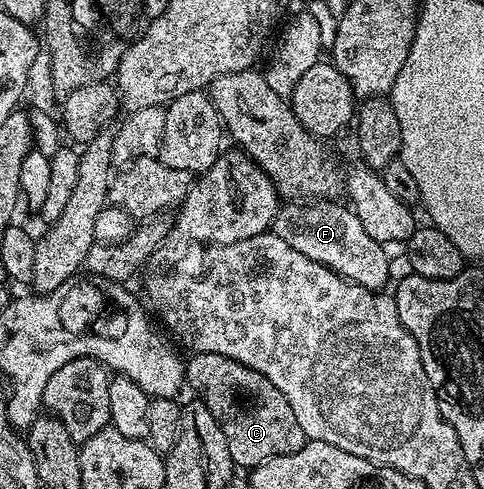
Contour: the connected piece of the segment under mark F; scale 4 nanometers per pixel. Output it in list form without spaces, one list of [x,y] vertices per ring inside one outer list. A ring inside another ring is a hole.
[[[331,199],[284,204],[274,219],[273,231],[285,239],[293,251],[301,251],[301,255],[329,267],[346,281],[372,291],[382,290],[391,273],[391,261],[386,253],[388,250],[364,230],[351,207],[335,204],[339,203]]]

